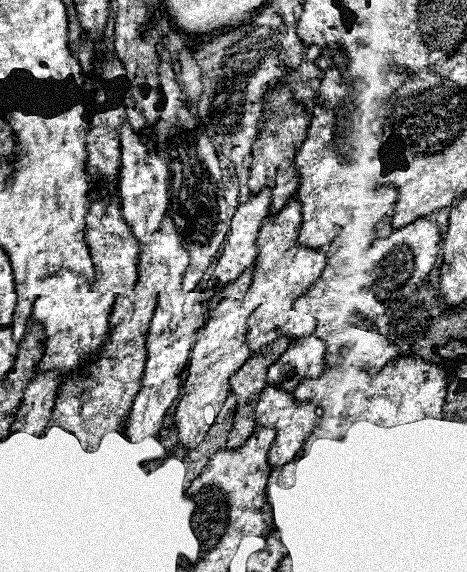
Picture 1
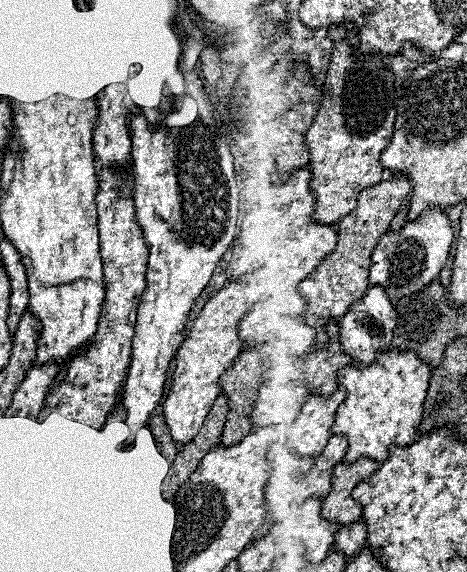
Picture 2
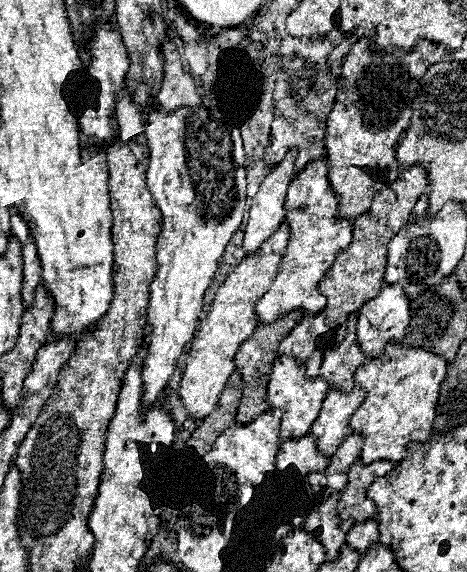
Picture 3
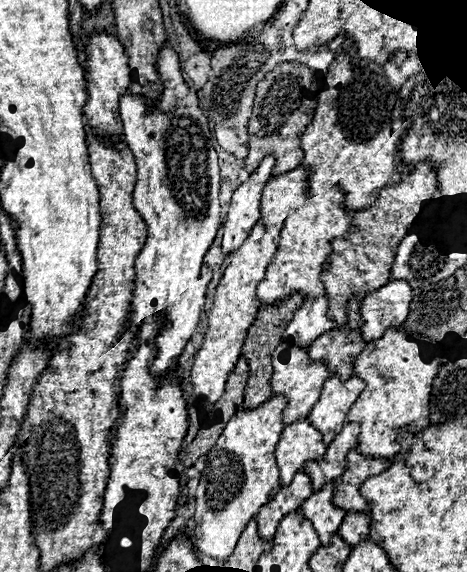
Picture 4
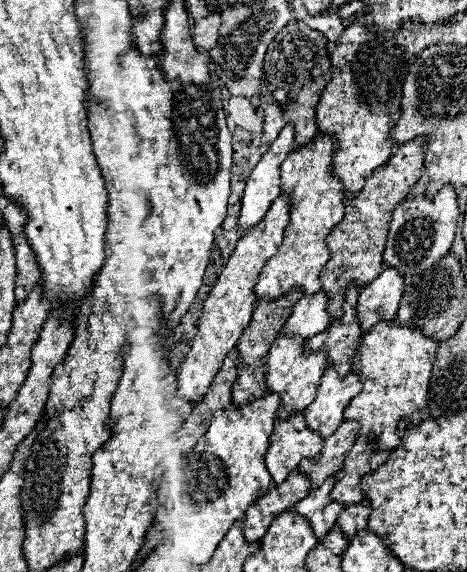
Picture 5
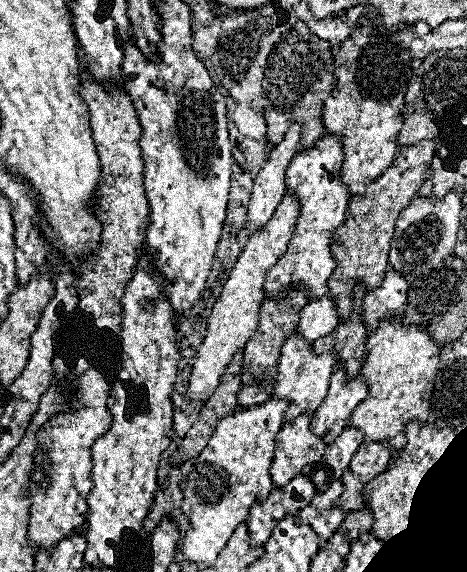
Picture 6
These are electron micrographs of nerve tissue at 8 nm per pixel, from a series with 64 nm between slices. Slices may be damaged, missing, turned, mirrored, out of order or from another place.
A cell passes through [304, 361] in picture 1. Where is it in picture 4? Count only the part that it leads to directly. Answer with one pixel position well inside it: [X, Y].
[312, 320]

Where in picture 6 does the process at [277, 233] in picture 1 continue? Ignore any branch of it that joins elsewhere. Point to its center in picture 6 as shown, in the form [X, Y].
[314, 178]

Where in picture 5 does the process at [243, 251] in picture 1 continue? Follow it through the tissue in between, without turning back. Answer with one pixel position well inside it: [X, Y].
[264, 185]

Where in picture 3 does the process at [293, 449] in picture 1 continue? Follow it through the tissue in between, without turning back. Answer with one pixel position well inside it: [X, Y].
[302, 398]

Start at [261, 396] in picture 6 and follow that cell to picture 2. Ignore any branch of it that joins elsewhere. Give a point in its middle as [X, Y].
[241, 384]

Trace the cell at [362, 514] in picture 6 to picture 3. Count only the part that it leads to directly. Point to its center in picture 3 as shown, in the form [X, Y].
[364, 535]

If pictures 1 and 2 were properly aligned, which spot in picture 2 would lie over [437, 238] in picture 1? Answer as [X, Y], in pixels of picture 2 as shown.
[444, 241]

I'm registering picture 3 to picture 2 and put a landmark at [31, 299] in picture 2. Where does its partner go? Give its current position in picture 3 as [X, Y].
[42, 283]

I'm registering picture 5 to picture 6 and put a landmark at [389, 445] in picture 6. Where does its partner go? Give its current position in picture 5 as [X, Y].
[388, 435]

